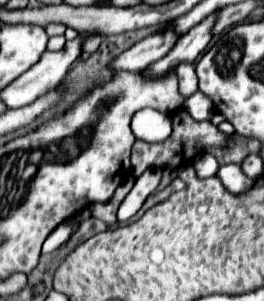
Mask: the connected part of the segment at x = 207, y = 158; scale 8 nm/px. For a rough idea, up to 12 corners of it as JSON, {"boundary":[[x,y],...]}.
{"boundary":[[201,152],[193,160],[195,174],[209,178],[219,164],[211,154]]}

